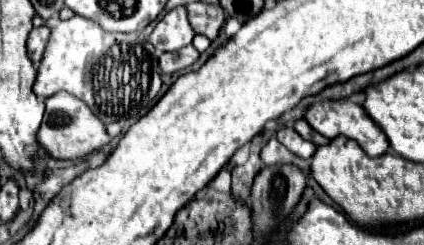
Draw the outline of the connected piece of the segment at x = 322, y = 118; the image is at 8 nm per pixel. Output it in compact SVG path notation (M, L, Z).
M325 99L325 101L315 101L307 107L305 111L305 121L321 135L325 135L327 139L333 139L337 135L345 135L353 141L357 141L363 151L369 155L369 157L379 157L383 155L387 149L389 149L389 143L385 139L385 133L369 119L369 115L365 115L365 111L361 109L361 105L345 99L345 101L331 101L331 99Z

